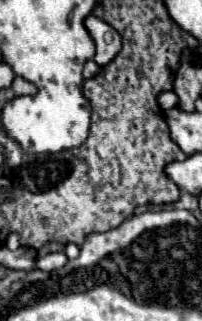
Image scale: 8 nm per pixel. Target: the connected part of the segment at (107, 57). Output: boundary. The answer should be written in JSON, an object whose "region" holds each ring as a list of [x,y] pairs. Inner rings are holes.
{"region":[[[88,16],[84,24],[86,24],[86,28],[88,28],[88,32],[96,44],[96,54],[92,60],[98,66],[110,64],[122,48],[120,34],[108,22],[104,22],[102,18],[96,18],[96,16]]]}

